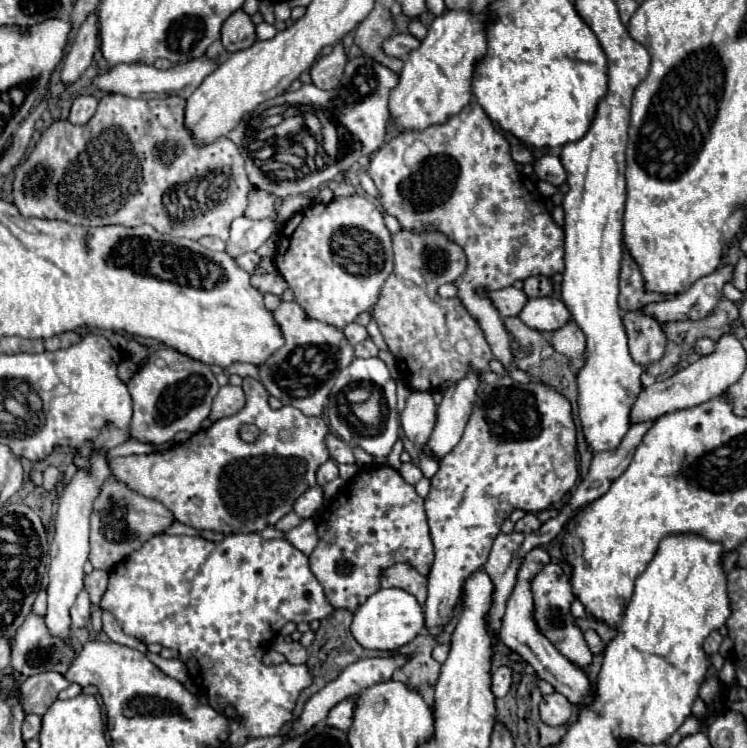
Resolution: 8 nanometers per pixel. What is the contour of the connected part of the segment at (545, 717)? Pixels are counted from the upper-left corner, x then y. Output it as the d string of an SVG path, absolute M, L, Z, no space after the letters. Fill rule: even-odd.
M550 693L542 697L540 717L548 725L564 725L570 719L572 711L574 711L572 703L560 693Z

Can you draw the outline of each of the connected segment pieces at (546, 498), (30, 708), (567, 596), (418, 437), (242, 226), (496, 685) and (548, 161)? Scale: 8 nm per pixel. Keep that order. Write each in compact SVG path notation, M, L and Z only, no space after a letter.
M486 371L478 389L474 411L464 429L460 443L440 459L440 469L432 477L432 489L424 499L430 537L434 543L434 563L428 575L428 599L426 599L426 627L432 635L438 635L452 619L454 607L462 593L462 581L480 569L492 549L494 537L500 533L500 525L510 517L510 511L524 509L528 513L544 511L560 503L578 479L576 463L576 425L572 419L570 401L550 385L542 383L518 383L510 375L496 375Z
M40 673L28 677L20 685L20 701L26 713L44 715L46 709L56 701L62 689L68 689L70 683L60 673Z
M548 563L540 573L536 573L532 577L530 589L532 589L532 597L534 597L534 621L538 621L538 629L542 629L542 635L574 665L586 667L592 661L592 653L584 641L580 627L576 625L572 611L570 611L574 593L572 593L570 579L562 571L562 567L556 563Z
M412 391L406 409L402 411L400 423L406 433L406 437L416 443L424 445L430 439L430 433L434 431L434 421L436 421L436 403L432 399L432 393L422 393L422 391Z
M238 217L232 221L230 239L226 241L226 253L238 257L242 253L256 251L272 235L280 233L280 229L282 223L276 217L268 217L262 221L250 221L248 217Z
M500 667L492 673L492 693L494 697L504 697L510 691L512 685L512 673L508 667Z
M544 155L544 157L536 159L534 171L536 171L538 179L542 179L554 187L564 185L564 181L566 181L566 171L564 171L560 159L554 155Z

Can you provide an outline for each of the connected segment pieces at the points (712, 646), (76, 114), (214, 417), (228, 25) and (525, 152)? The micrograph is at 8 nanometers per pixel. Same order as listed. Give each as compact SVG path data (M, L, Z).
M712 631L712 633L706 637L706 641L704 641L704 651L706 651L708 655L712 655L712 653L716 653L716 651L718 651L720 643L722 643L720 633L718 633L718 631Z
M80 95L72 103L68 121L74 125L84 125L96 113L96 107L98 107L98 99L94 95Z
M224 385L220 387L214 403L212 403L212 411L208 415L210 421L218 421L222 417L230 417L234 413L238 413L244 407L244 391L242 387L234 387L234 385Z
M242 9L232 13L224 21L220 39L222 39L222 45L224 45L224 49L228 53L236 53L236 51L248 49L248 47L252 47L258 41L256 27L254 27L252 19Z
M514 145L514 147L512 147L512 159L514 159L516 163L522 163L522 165L534 163L534 157L532 157L530 149L524 147L524 145Z

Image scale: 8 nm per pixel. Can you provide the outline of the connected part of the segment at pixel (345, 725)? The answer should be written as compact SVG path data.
M348 697L348 699L340 701L336 707L332 707L328 713L328 719L326 719L328 725L348 731L354 721L354 705L356 705L356 697Z

